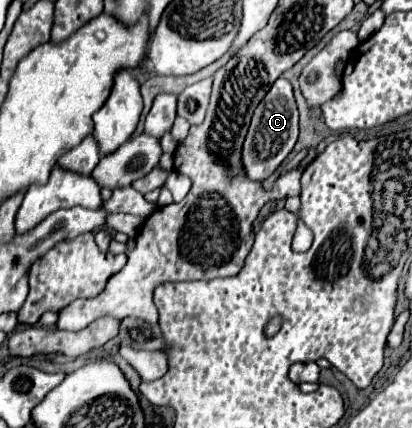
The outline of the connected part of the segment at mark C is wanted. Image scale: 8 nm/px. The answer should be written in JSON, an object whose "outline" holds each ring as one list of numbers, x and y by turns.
{"outline":[[280,77,272,85,272,89,266,93,264,103,260,101,260,105,256,107,252,115,252,121,242,145,244,175,250,181,268,179,278,169,278,165,288,157,296,139,298,139,298,109,292,95,292,85,284,77]]}

